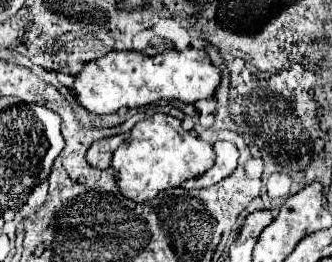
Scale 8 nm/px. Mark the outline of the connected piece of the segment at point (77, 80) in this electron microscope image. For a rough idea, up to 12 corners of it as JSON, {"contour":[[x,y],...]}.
{"contour":[[201,49],[111,51],[71,91],[95,115],[213,97]]}

